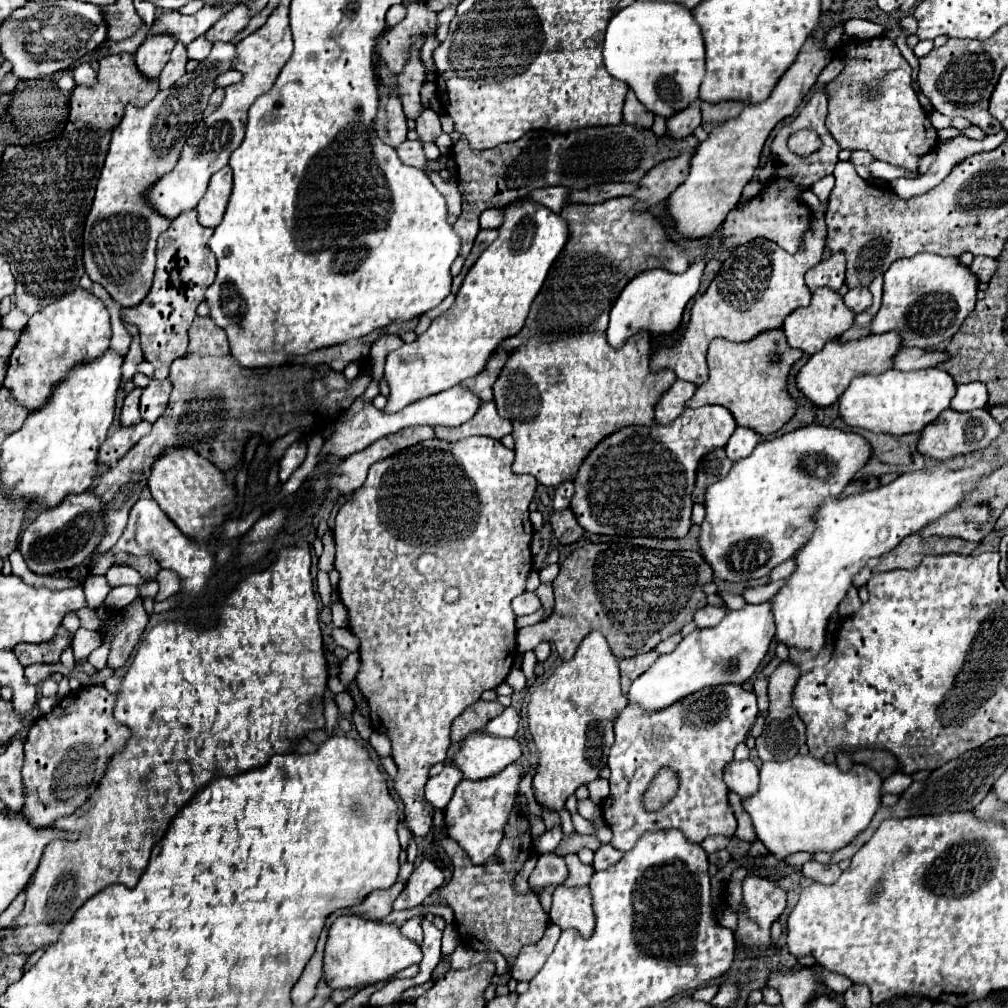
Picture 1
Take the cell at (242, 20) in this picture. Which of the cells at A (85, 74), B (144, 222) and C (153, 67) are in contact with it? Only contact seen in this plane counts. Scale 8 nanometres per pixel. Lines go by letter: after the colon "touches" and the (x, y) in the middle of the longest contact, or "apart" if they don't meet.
A: apart
B: touches (222, 40)
C: apart

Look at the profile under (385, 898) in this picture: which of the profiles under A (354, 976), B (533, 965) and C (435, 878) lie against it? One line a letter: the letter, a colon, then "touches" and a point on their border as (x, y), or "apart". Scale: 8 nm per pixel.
A: touches (366, 917)
B: apart
C: touches (398, 895)

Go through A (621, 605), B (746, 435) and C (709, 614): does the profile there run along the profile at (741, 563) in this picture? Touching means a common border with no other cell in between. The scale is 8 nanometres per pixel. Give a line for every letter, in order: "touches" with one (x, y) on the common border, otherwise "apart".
A: touches (707, 563)
B: touches (749, 454)
C: apart

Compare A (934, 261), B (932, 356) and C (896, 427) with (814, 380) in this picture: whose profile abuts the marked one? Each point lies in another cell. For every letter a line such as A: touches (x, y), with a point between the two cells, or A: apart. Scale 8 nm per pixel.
A: touches (887, 332)
B: touches (893, 357)
C: touches (859, 376)

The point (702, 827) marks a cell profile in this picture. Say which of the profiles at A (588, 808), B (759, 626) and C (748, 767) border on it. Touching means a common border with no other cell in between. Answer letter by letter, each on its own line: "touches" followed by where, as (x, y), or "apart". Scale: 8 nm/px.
A: touches (601, 810)
B: touches (682, 699)
C: touches (723, 778)

